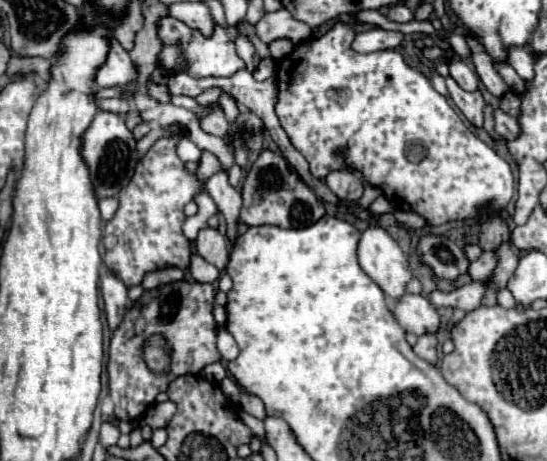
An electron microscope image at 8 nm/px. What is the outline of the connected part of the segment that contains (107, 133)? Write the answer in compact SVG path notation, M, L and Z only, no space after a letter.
M98 112L82 134L82 160L90 170L92 190L98 200L118 196L118 192L130 182L136 166L136 140L124 126L124 118L112 112Z

